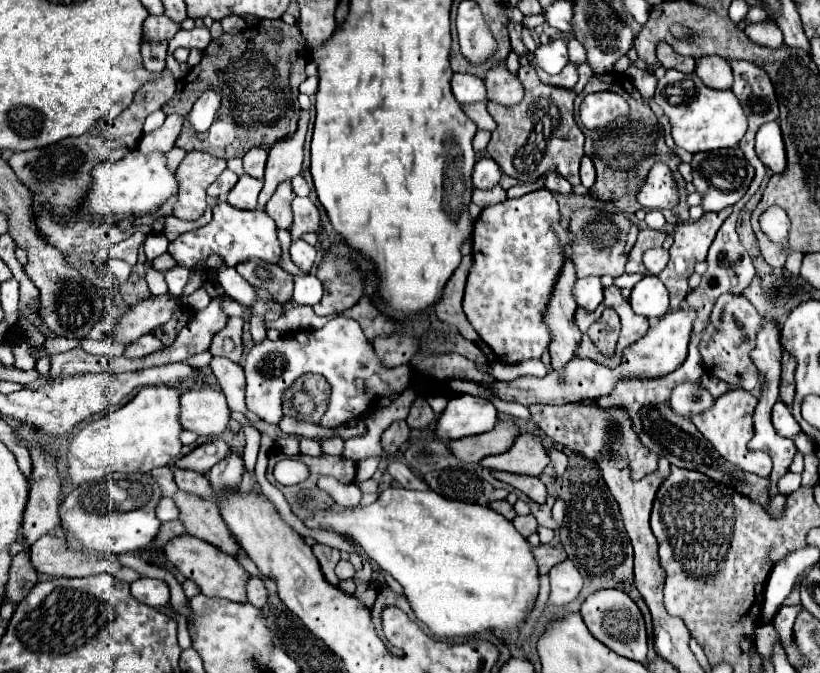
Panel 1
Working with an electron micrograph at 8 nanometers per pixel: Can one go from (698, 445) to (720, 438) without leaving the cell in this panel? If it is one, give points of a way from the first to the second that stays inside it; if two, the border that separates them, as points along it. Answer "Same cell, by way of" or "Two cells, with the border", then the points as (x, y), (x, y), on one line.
Two cells, with the border (689, 418), (696, 426), (696, 429), (712, 443), (715, 450), (727, 462), (741, 467), (744, 471), (755, 473), (759, 476), (769, 476)

